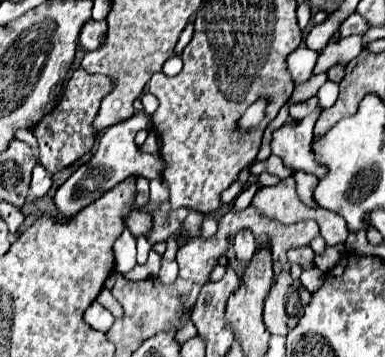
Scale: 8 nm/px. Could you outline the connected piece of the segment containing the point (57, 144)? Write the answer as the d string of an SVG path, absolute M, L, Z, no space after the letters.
M77 69L73 77L67 81L63 95L55 107L53 113L47 115L47 119L39 121L33 127L33 135L39 143L39 163L49 171L57 173L77 159L81 159L87 151L91 151L95 143L95 131L91 127L91 121L95 119L99 111L99 103L105 95L113 91L113 81L107 75L89 75L83 69Z

